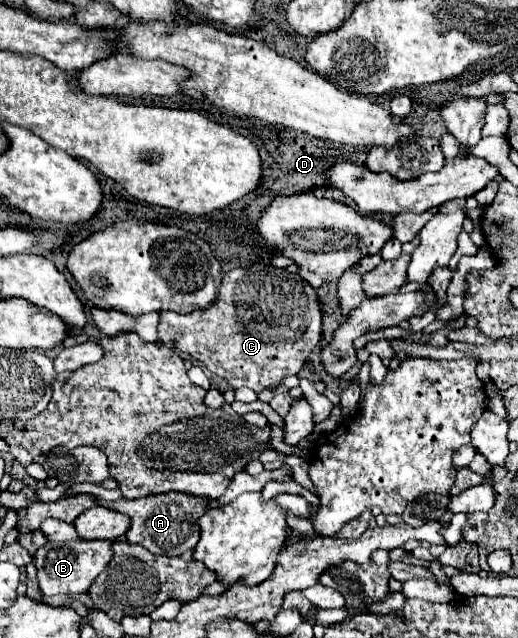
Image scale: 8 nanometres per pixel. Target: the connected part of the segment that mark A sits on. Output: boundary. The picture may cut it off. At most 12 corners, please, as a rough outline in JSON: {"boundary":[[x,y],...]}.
{"boundary":[[185,492],[101,506],[131,518],[127,540],[181,556],[199,542],[209,500]]}

